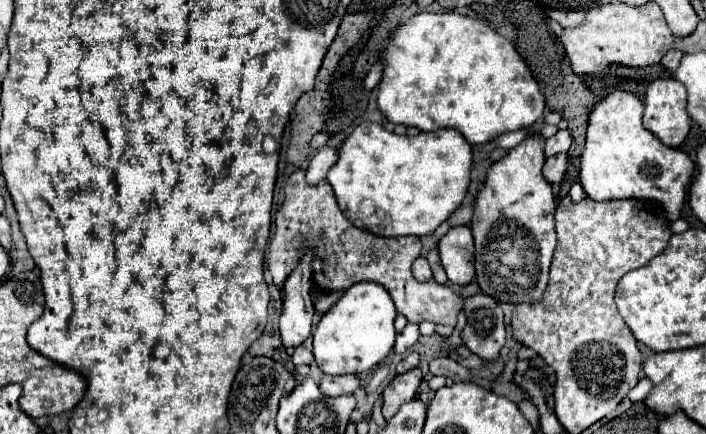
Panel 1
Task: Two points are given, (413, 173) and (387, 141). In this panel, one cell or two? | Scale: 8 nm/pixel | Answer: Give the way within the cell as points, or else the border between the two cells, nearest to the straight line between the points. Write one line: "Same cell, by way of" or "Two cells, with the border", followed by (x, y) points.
Same cell, by way of (406, 154)

